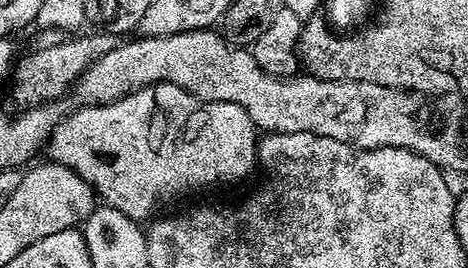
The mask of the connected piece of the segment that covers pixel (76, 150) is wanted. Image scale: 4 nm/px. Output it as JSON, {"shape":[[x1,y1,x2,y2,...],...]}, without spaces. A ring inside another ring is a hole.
{"shape":[[149,83,147,87,136,89,132,93,128,93,124,98,117,99,111,103,96,105,95,107,79,107,71,110,52,129,48,140,48,151,50,147,49,158,53,162,75,171,85,183,89,183,94,188,101,198,102,195,106,198,103,200,109,206,114,207,120,213,124,213,129,219,143,221,142,219,147,218,146,220,149,220,155,214,153,211,157,209,158,202,161,199,174,199,177,195,184,194,189,187,210,187,217,179,223,179,224,182,230,183,233,179,244,178,251,168,255,168,259,138,260,135,255,128,252,117,248,117,248,113,244,113,244,109,240,105,229,103,228,101,206,103,203,99,198,99,194,95,188,94,184,88,175,83]]}

